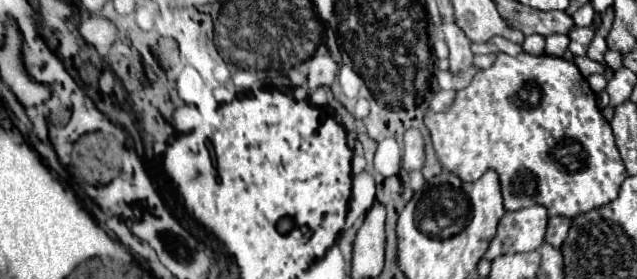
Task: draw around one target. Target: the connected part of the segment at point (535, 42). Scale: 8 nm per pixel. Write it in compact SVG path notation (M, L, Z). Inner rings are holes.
M527 35L525 41L523 41L523 49L525 49L527 53L539 55L539 53L545 49L545 37L543 37L543 35Z

